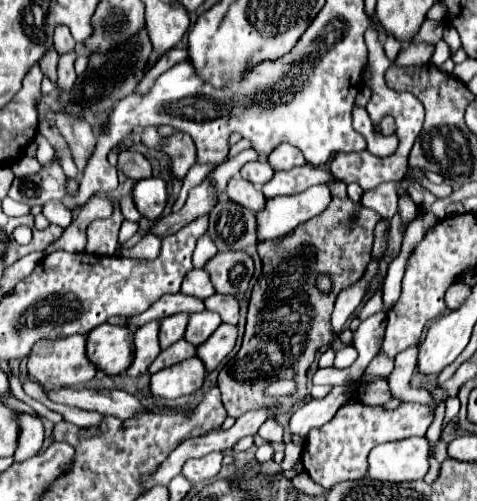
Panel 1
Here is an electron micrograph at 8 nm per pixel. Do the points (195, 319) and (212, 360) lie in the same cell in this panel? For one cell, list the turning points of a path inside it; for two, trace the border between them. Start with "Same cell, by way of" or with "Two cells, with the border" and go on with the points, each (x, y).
Two cells, with the border (197, 347), (206, 342), (218, 329), (218, 326), (223, 323)

